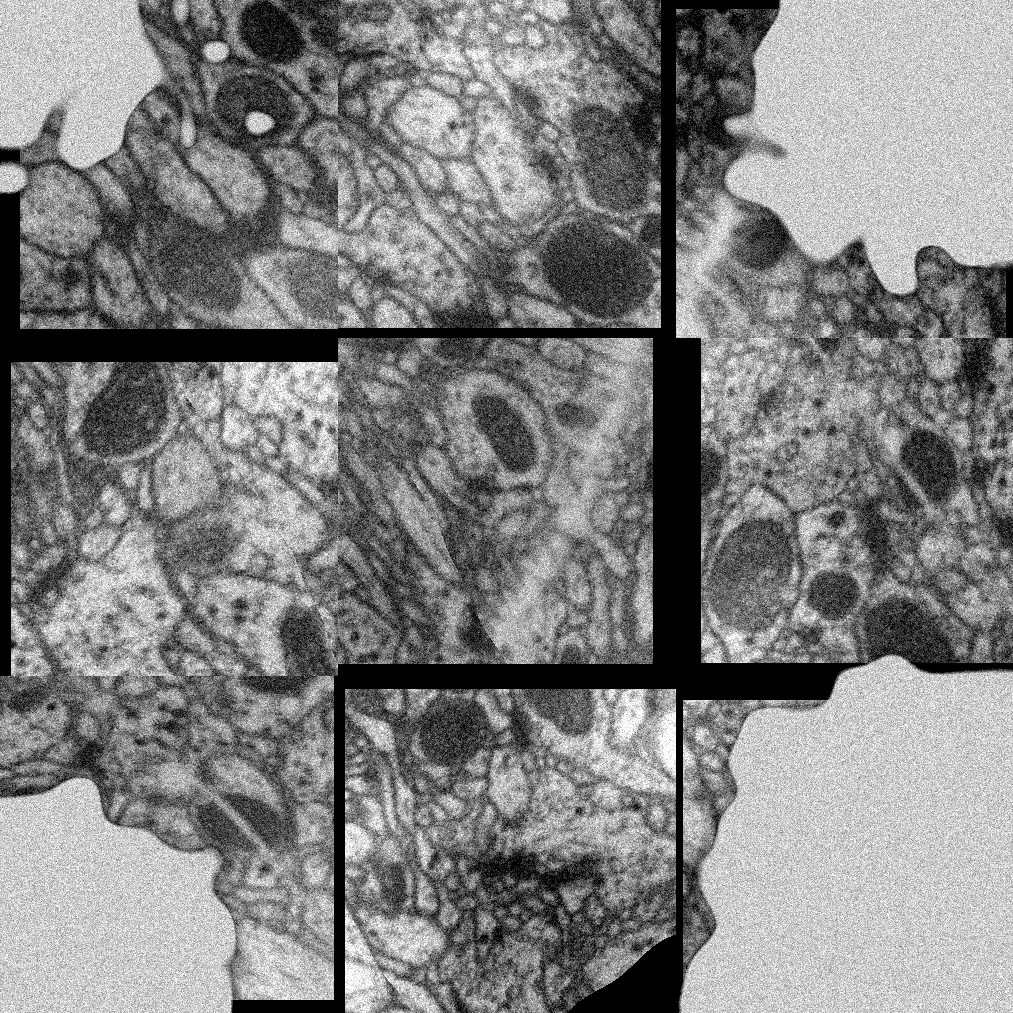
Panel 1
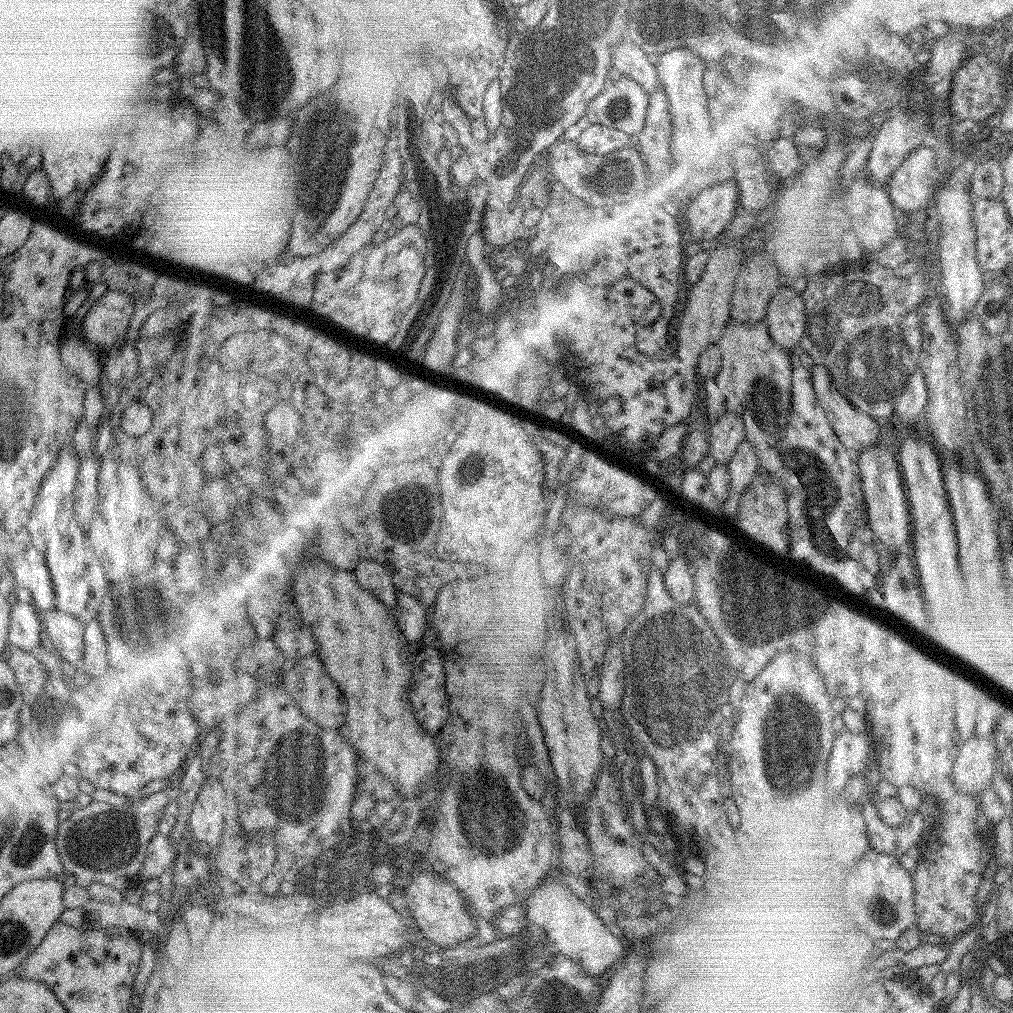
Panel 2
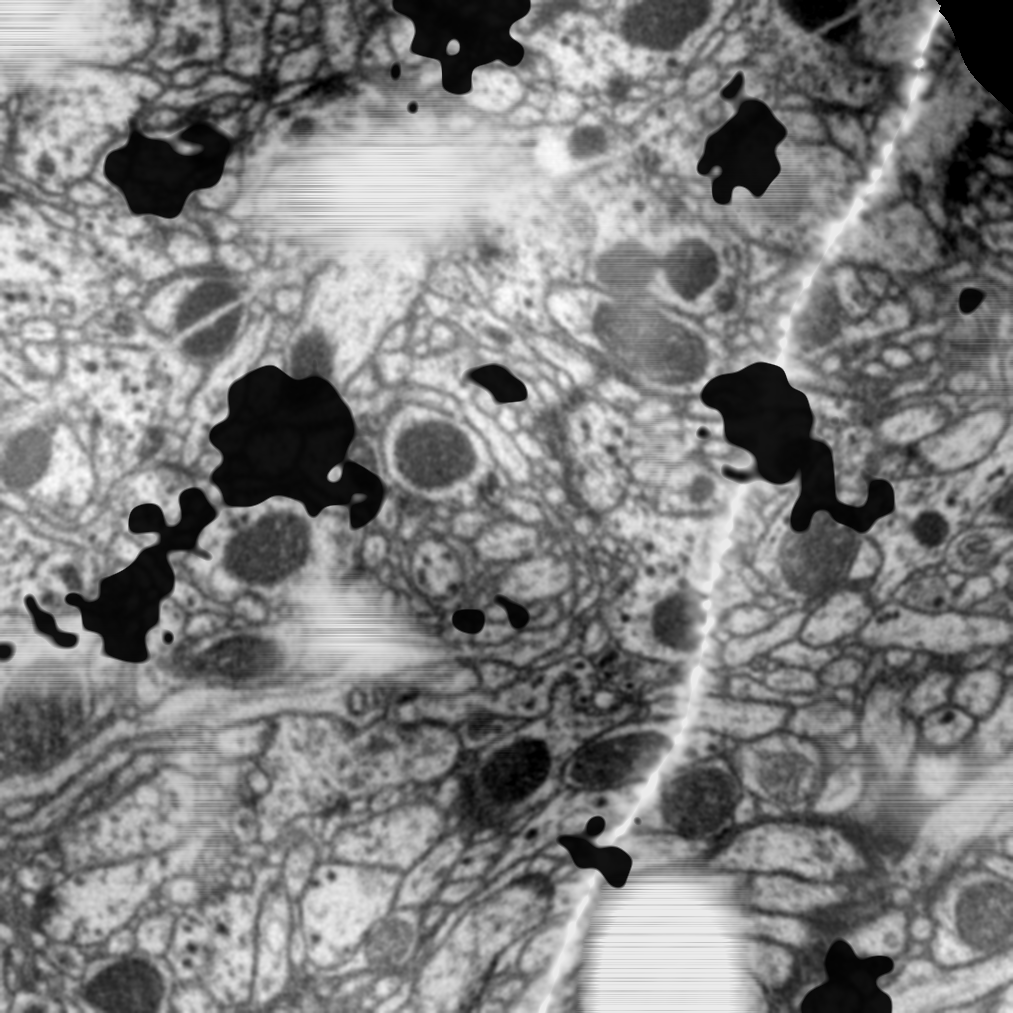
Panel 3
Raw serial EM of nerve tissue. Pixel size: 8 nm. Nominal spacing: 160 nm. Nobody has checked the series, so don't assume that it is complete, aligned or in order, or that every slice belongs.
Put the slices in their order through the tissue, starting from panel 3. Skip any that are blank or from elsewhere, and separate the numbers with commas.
3, 1, 2

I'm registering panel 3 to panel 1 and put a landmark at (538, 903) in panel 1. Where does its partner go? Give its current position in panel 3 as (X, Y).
(1005, 243)

